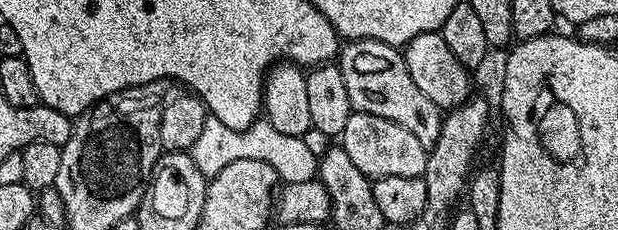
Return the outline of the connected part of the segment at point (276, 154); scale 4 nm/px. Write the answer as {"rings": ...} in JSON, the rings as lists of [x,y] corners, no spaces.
{"rings":[[[209,116],[205,120],[205,128],[201,128],[197,144],[193,144],[189,153],[199,171],[208,176],[221,172],[221,168],[225,168],[225,164],[233,164],[233,160],[265,160],[265,164],[279,173],[280,179],[304,182],[315,178],[319,168],[319,158],[307,141],[306,137],[277,132],[266,120],[257,120],[248,130],[234,130],[221,119]]]}

